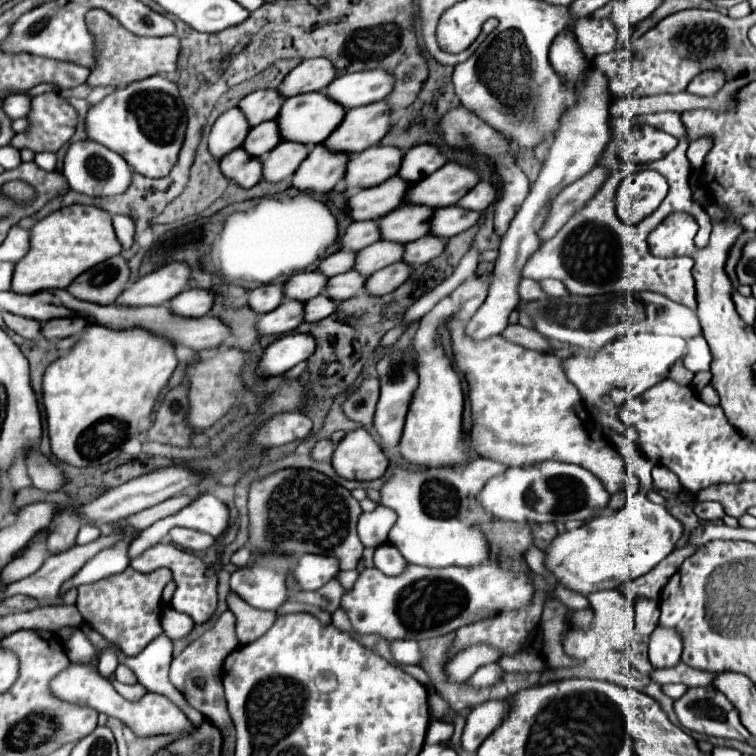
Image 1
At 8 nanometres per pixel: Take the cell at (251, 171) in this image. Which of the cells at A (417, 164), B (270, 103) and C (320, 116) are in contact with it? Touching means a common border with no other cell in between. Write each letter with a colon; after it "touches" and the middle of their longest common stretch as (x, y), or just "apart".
A: apart
B: apart
C: apart

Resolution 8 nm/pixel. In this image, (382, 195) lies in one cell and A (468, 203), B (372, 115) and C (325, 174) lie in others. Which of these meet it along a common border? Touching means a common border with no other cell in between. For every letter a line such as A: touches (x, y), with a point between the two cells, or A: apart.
A: apart
B: apart
C: apart

